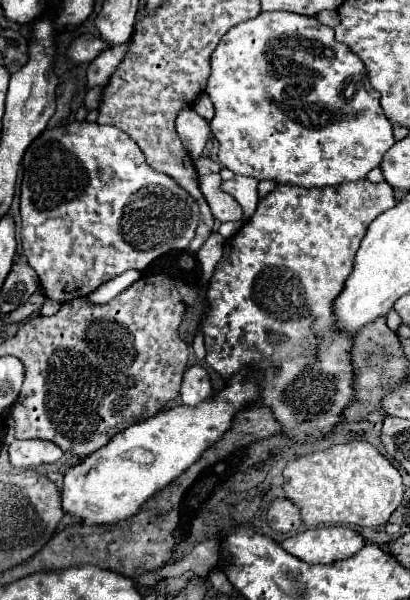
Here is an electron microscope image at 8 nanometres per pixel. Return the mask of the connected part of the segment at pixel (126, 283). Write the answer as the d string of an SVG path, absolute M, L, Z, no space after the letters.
M127 270L127 272L123 272L123 274L119 274L119 276L115 276L113 280L109 280L107 284L103 284L103 286L99 286L91 296L87 296L89 298L89 302L93 302L93 304L105 304L105 302L109 302L109 300L113 300L115 296L119 296L123 290L127 290L133 282L137 282L141 278L141 272L139 270Z

